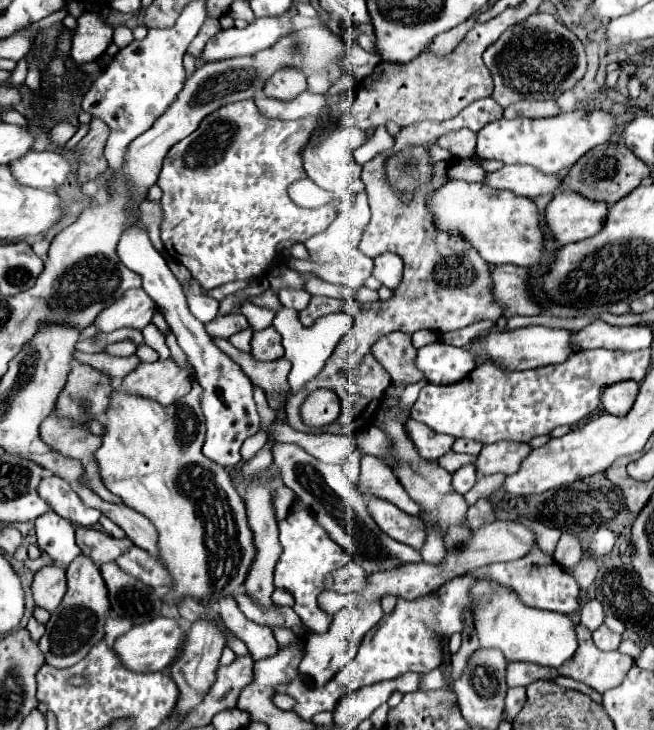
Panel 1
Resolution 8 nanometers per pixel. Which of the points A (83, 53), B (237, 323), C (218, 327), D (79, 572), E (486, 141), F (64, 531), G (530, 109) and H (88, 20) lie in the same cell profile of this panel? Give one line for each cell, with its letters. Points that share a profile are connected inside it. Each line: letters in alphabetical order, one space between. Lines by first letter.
A H
B C
D
E
F
G

